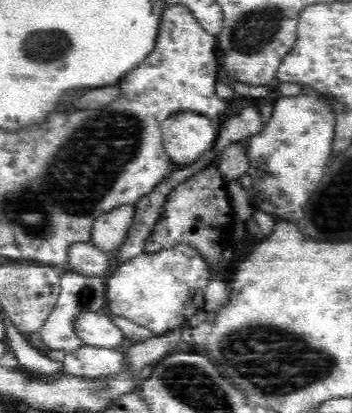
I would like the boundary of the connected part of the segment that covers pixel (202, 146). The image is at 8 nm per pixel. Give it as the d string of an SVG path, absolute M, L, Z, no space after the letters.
M179 111L161 123L162 144L173 163L191 165L213 149L223 124L199 111Z

